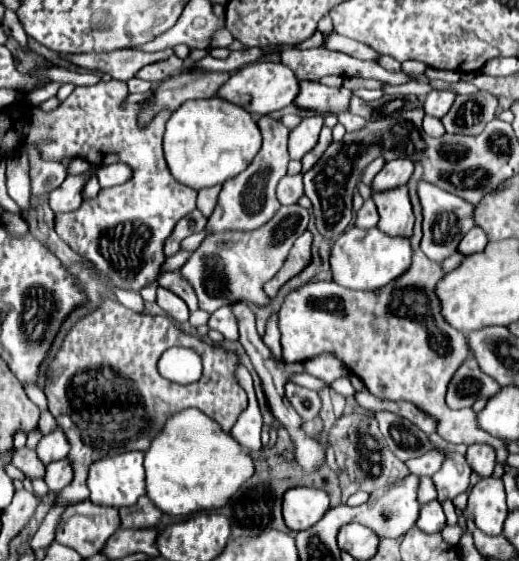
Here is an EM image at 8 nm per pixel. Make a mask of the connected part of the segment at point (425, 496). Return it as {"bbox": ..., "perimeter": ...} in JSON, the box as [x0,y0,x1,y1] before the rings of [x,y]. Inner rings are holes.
{"bbox":[418,477,436,503],"perimeter":[[[424,477],[424,479],[420,479],[418,501],[420,501],[420,503],[428,503],[428,501],[432,501],[432,499],[436,499],[436,485],[434,485],[434,481],[432,481],[430,477]]]}

